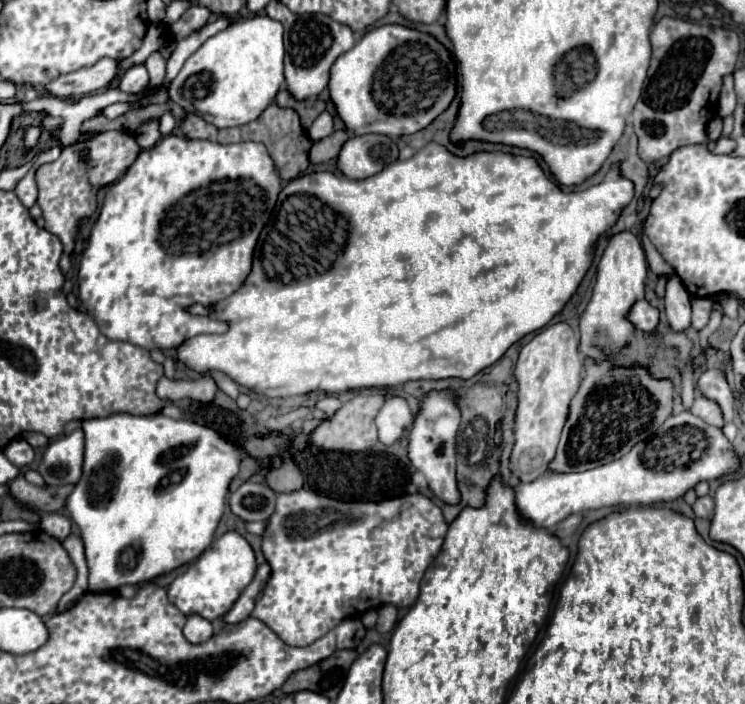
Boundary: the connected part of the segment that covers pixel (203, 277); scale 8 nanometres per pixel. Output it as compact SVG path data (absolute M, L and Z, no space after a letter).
M168 135L164 139L160 139L152 149L142 151L138 155L138 159L134 161L134 165L108 189L106 197L104 197L104 205L100 209L100 217L96 221L96 225L92 227L90 239L88 239L88 247L82 253L82 261L80 261L80 271L78 271L78 297L82 301L82 305L86 307L88 315L94 319L94 323L98 325L98 329L108 337L108 339L116 339L116 341L128 341L132 345L144 347L144 349L174 349L178 347L184 339L194 337L198 333L224 333L228 329L226 323L216 323L210 317L192 317L184 311L186 305L190 303L202 303L202 305L212 305L228 295L232 295L248 277L250 273L250 265L252 265L252 251L254 245L258 241L258 235L262 231L262 227L266 225L268 217L270 217L270 209L274 209L276 205L276 197L280 193L282 185L280 185L280 177L274 169L274 163L264 147L264 143L232 143L232 145L220 145L220 143L212 143L212 141L192 141L186 137L178 137L178 135Z

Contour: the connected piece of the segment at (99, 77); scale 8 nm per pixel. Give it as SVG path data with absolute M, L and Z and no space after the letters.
M104 57L92 67L78 69L74 73L66 73L62 77L56 77L54 81L46 83L44 89L54 97L82 97L88 93L102 91L108 81L116 75L116 61Z

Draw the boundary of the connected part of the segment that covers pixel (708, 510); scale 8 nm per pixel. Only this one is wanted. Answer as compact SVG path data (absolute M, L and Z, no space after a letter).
M706 495L706 497L698 499L692 509L694 509L694 513L696 513L700 519L710 519L710 515L712 515L712 511L714 511L714 501Z

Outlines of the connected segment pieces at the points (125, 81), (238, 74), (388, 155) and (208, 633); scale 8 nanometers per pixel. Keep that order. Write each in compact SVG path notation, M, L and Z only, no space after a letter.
M136 65L130 67L120 81L120 89L126 93L138 93L142 87L148 85L148 71L144 65Z
M250 15L238 19L228 29L210 37L180 69L176 79L168 87L168 99L178 103L186 113L194 113L216 127L236 127L250 123L260 117L260 113L274 101L280 85L284 83L284 45L282 45L282 25L268 15Z
M352 135L340 149L336 167L350 179L366 179L398 159L396 143L386 135Z
M190 615L184 625L184 637L194 645L204 643L212 637L212 623L202 619L200 615Z

